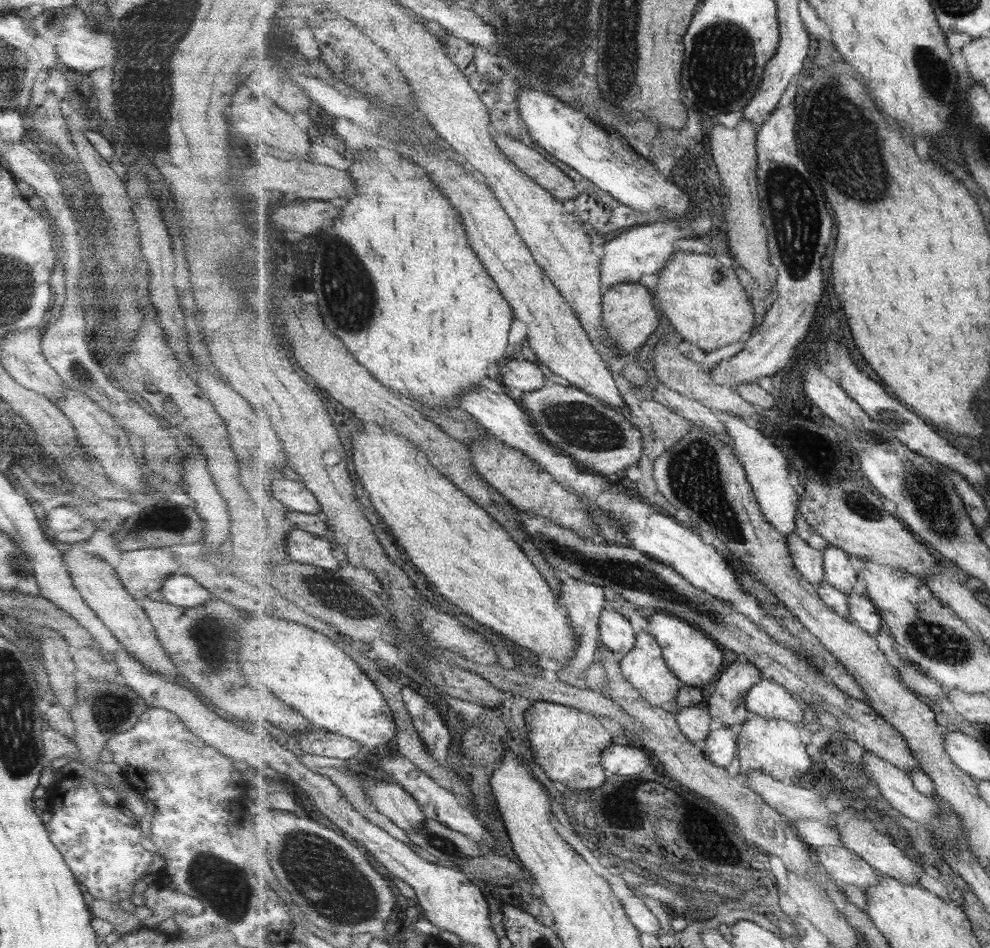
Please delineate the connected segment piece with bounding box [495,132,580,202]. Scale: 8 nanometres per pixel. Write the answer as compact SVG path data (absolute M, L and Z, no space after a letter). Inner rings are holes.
M502 132L495 139L509 160L525 171L525 174L533 177L537 184L552 192L555 198L562 202L577 198L580 193L577 190L577 183L556 164L549 162L543 154L529 148L523 141Z

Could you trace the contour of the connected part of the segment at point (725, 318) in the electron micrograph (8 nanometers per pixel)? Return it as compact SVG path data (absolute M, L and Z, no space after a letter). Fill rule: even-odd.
M680 251L674 253L667 266L659 272L655 300L659 300L661 309L675 329L675 333L687 343L694 345L707 353L719 348L735 344L752 334L756 326L756 312L751 306L751 300L739 282L733 268L723 266L713 254L697 254L696 252Z

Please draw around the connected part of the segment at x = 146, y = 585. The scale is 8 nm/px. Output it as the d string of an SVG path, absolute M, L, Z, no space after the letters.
M146 547L121 552L114 571L125 592L134 599L137 593L146 597L150 592L159 591L161 583L179 569L164 547Z

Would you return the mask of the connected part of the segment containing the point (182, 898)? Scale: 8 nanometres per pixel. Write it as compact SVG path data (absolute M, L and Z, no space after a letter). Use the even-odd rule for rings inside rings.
M148 886L142 896L145 899L145 908L152 912L151 917L142 925L150 930L161 920L173 919L176 914L195 916L202 911L203 904L200 900L174 890Z

